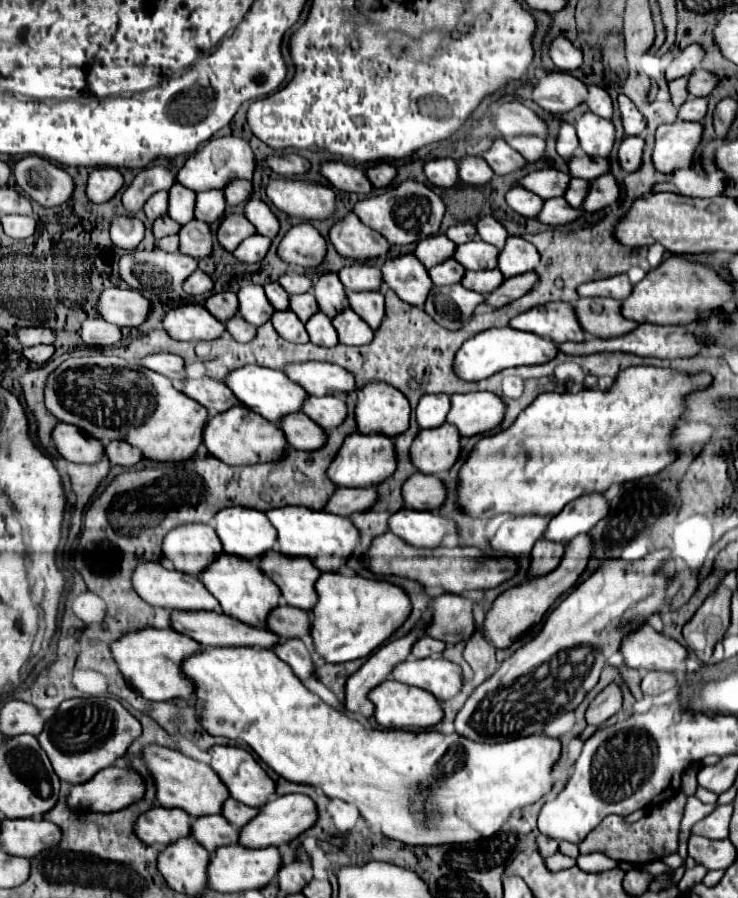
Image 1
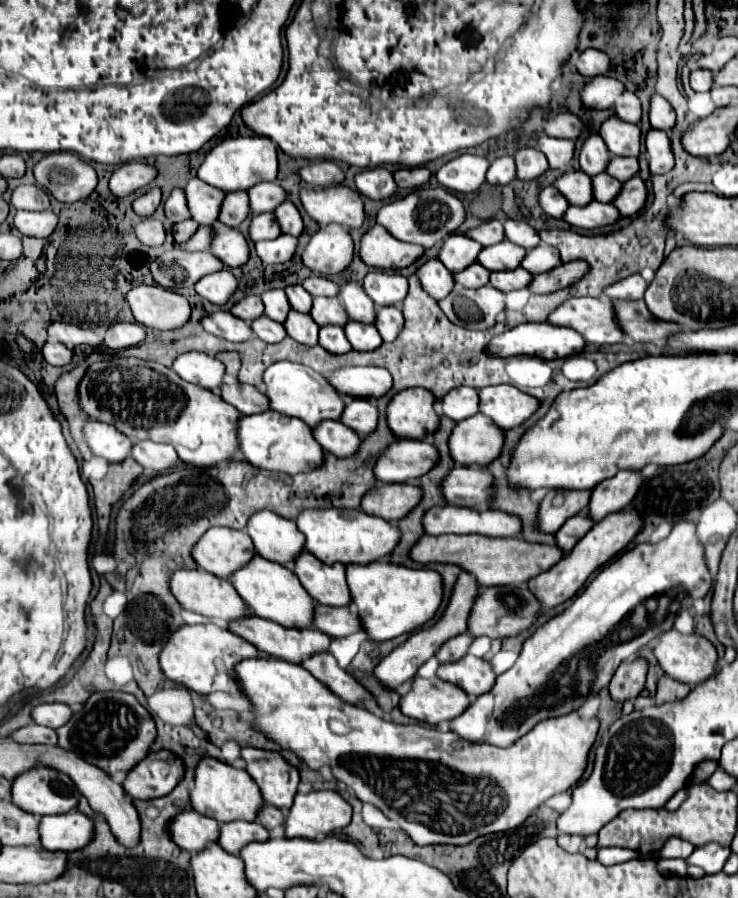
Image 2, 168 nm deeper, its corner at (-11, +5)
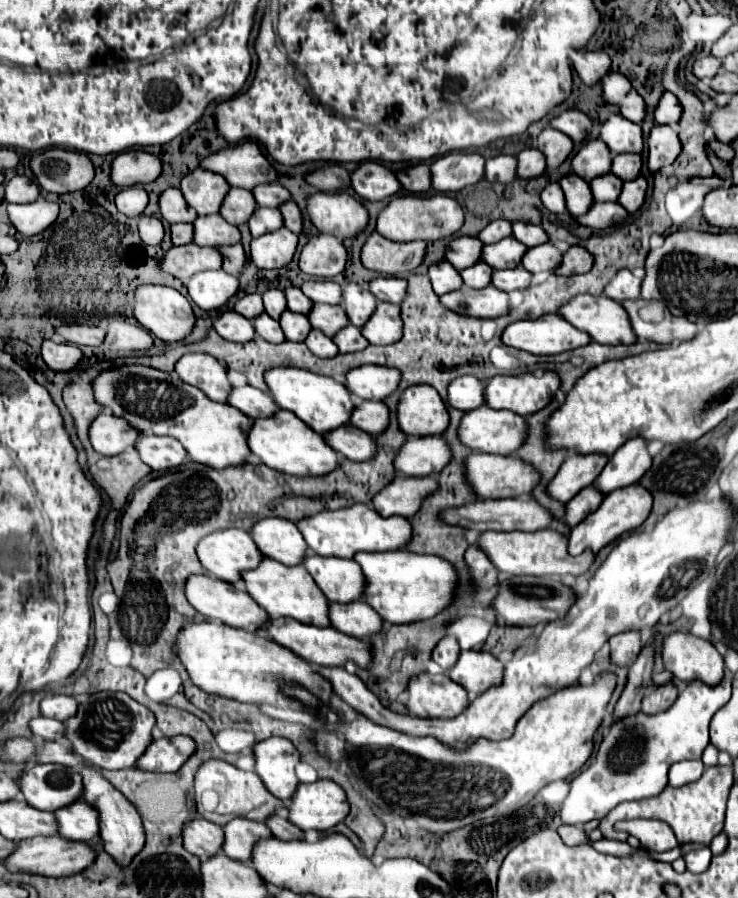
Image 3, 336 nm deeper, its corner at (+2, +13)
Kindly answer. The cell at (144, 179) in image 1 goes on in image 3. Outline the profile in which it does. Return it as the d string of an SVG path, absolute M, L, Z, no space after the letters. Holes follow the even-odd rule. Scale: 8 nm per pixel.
M131 186L115 196L117 210L125 216L141 216L147 206L147 192L141 186Z

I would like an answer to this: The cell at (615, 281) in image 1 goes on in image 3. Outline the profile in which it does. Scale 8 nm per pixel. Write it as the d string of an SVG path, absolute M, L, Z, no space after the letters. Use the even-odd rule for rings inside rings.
M627 268L619 270L615 274L615 278L605 286L603 294L621 302L625 298L637 298L639 296L639 288L641 288L641 280L635 278Z

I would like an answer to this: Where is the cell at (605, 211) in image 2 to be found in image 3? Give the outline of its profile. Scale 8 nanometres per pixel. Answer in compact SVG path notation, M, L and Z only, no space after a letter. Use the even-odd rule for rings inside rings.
M593 202L591 208L583 216L577 216L575 220L589 228L607 228L625 218L627 218L627 212L617 202Z

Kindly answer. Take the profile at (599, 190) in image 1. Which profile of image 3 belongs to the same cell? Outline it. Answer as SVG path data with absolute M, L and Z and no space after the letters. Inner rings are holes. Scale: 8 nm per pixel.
M643 176L629 180L623 184L623 190L617 198L617 202L627 210L627 212L637 212L645 200L645 192L647 192L647 180Z

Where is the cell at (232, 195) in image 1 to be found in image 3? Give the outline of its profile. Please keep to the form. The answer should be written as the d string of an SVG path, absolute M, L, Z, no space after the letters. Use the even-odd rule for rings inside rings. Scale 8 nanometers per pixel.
M271 182L271 184L259 184L253 190L253 198L259 206L267 206L267 208L277 208L281 202L287 202L291 198L289 190L283 188L279 182Z

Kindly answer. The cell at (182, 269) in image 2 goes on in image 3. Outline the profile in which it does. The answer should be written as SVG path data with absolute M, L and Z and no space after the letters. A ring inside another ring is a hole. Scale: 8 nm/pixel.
M197 244L171 246L159 258L159 270L167 272L181 282L187 282L193 274L201 270L221 268L221 254L215 248L199 248Z

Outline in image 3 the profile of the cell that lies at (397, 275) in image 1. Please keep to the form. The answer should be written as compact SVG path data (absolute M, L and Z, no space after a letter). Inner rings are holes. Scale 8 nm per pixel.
M439 260L439 262L431 264L427 270L427 276L431 280L435 294L439 294L439 296L449 290L457 290L457 286L463 284L459 272L447 260Z

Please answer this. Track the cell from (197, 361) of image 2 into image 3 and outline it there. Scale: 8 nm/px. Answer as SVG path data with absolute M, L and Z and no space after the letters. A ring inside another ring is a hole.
M189 352L183 354L175 362L175 372L179 378L187 384L197 386L203 390L211 400L225 402L229 394L229 380L227 380L227 370L223 364L219 364L217 358L209 354L199 354L199 352Z

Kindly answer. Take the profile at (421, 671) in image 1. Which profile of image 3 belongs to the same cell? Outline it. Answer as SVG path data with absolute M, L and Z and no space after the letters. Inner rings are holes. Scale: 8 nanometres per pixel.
M461 652L457 664L447 672L451 680L461 684L469 698L485 692L489 686L501 682L501 668L503 664L493 658L489 652Z

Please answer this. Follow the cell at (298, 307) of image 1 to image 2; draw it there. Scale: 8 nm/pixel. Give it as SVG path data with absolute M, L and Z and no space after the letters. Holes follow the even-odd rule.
M314 298L310 316L314 318L314 322L318 326L328 326L328 324L346 326L346 322L348 322L348 314L340 306L338 298Z

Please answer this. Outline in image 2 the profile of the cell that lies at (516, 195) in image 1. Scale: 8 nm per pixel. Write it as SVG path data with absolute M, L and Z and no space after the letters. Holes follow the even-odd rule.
M548 186L540 192L540 206L544 208L544 212L552 218L562 218L562 214L568 210L570 202L564 198L564 194L560 194L558 190L554 190L554 186Z

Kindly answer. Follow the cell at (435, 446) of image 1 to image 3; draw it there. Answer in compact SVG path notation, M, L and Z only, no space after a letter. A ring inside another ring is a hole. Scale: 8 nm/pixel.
M487 406L469 410L457 428L457 436L467 448L503 456L513 454L523 444L525 432L525 418L509 410L489 410Z

